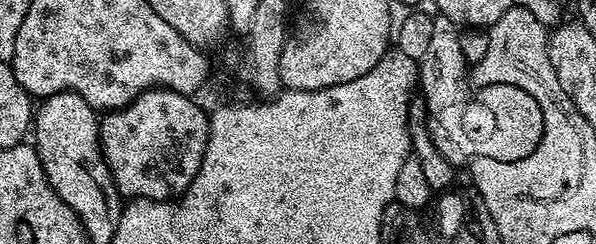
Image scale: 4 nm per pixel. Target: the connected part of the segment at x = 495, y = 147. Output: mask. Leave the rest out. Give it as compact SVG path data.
M468 98L456 103L455 109L449 114L451 120L451 132L441 131L439 137L442 156L456 168L463 164L468 165L475 159L487 159L499 162L520 161L537 148L541 140L540 132L531 132L531 124L519 124L510 122L508 126L497 124L492 117L488 117L489 110L478 99Z

